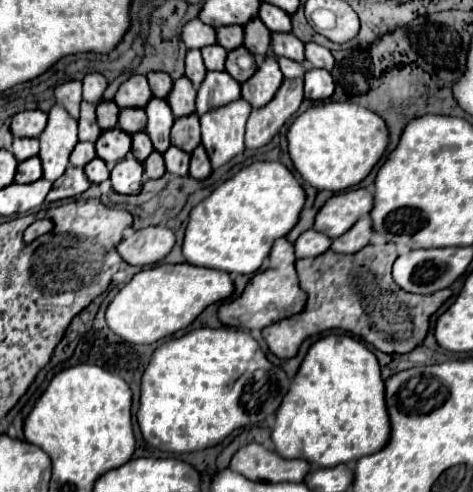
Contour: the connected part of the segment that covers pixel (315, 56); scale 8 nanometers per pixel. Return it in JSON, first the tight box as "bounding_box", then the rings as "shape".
{"bounding_box":[305,42,335,70],"shape":[[[315,42],[305,44],[305,60],[309,62],[309,66],[325,68],[325,70],[331,70],[333,64],[335,64],[335,58],[333,58],[331,50],[327,50],[325,46],[319,46]]]}

